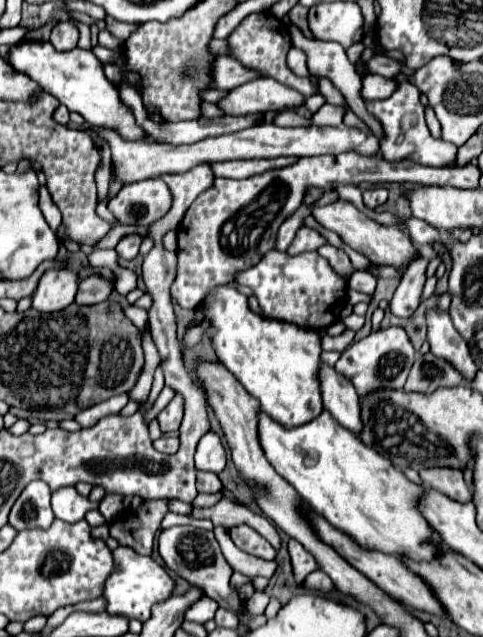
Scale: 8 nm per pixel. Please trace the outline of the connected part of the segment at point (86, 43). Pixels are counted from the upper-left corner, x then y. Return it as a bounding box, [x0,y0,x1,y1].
[70,18,92,50]

